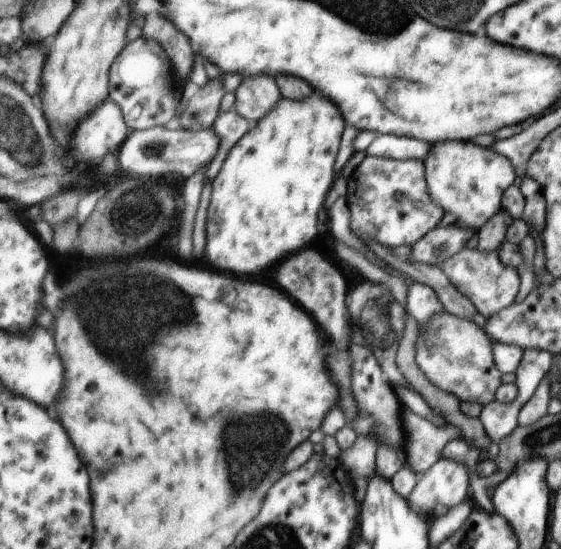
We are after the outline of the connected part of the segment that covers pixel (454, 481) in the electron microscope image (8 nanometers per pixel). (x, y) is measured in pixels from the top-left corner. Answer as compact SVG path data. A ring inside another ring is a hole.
M440 457L420 477L406 497L408 507L424 518L434 507L451 508L458 505L469 486L469 471L465 465Z

